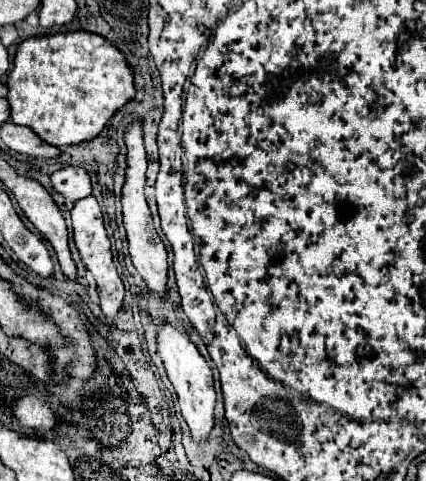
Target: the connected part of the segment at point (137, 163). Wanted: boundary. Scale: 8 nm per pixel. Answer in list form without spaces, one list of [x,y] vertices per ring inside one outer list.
[[[134,123],[126,129],[126,145],[128,145],[128,171],[126,171],[126,183],[122,189],[122,215],[124,215],[126,233],[128,233],[130,259],[132,259],[132,265],[138,269],[138,273],[142,275],[142,279],[146,281],[148,289],[158,297],[166,297],[168,295],[168,251],[152,225],[152,215],[144,197],[148,161],[146,161],[140,125]]]

